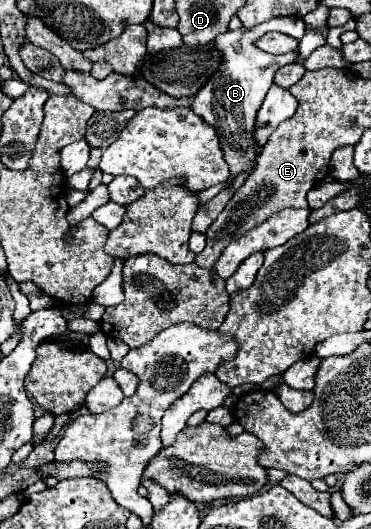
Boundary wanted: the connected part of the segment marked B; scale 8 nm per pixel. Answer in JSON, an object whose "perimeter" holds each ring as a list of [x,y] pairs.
{"perimeter":[[[279,16],[266,21],[266,23],[260,23],[252,29],[242,27],[236,31],[226,31],[220,37],[216,37],[216,41],[214,41],[216,49],[222,53],[224,61],[222,61],[218,73],[214,73],[210,77],[210,81],[194,97],[192,111],[196,111],[196,115],[200,115],[206,123],[210,123],[216,129],[216,133],[220,137],[220,147],[224,151],[224,161],[228,163],[232,177],[228,177],[228,181],[224,181],[222,185],[216,185],[216,187],[202,191],[200,203],[206,203],[212,197],[216,197],[226,185],[230,185],[230,181],[234,181],[234,177],[238,177],[238,173],[242,173],[242,169],[254,167],[254,161],[258,157],[258,151],[256,151],[258,145],[252,137],[256,113],[258,113],[258,109],[260,109],[260,105],[262,105],[262,101],[264,101],[264,97],[274,81],[274,73],[280,67],[298,61],[297,50],[286,53],[286,55],[270,55],[270,53],[260,51],[254,45],[254,41],[258,37],[271,31],[278,31],[298,40],[305,33],[305,24],[301,18]]]}

